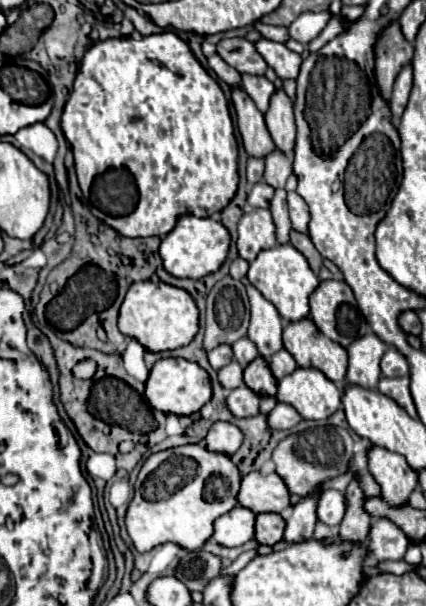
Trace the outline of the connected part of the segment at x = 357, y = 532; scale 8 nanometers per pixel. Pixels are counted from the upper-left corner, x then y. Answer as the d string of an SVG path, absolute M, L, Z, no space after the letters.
M352 480L346 488L346 512L344 518L340 522L340 532L338 538L342 542L354 542L354 544L362 544L368 538L370 532L370 516L366 514L366 510L362 510L362 502L364 502L364 492L358 486L356 480Z

